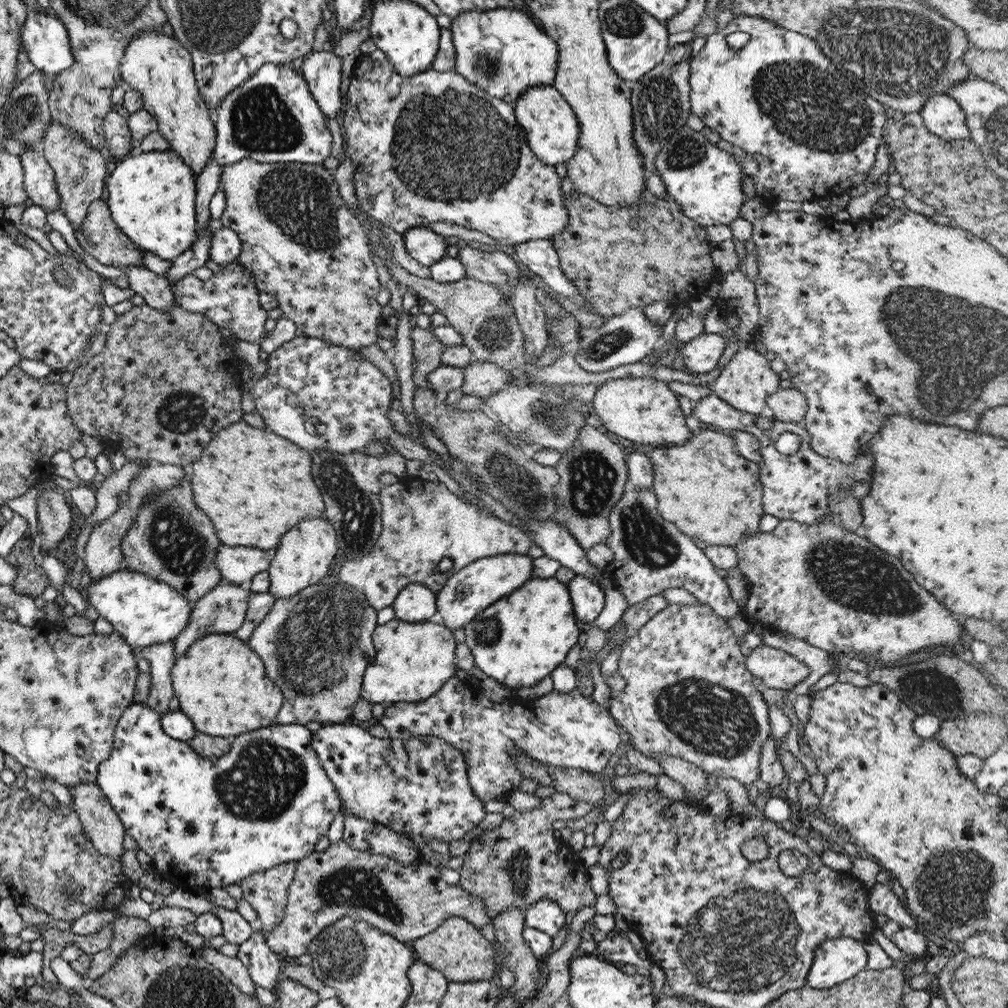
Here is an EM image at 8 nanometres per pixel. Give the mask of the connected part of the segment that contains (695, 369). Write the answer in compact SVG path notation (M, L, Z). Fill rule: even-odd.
M702 332L700 336L685 342L680 353L687 372L693 375L704 375L715 368L723 354L725 340L719 334Z

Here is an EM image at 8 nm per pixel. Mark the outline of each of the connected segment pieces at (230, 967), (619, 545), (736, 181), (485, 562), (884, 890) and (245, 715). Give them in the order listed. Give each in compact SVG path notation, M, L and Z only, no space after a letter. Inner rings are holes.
M213 948L199 949L201 957L216 971L219 971L235 988L245 996L255 995L255 985L249 978L246 969L235 957L228 957Z
M625 488L607 516L610 533L604 543L613 553L611 563L618 577L615 588L623 594L627 606L659 595L665 588L683 588L712 608L719 617L728 618L738 614L737 603L731 599L727 584L717 575L713 563L689 536L659 516L655 504L657 498L651 490L639 492Z
M686 124L673 131L657 149L653 166L663 182L666 194L671 196L679 211L696 225L727 225L738 218L740 206L745 202L745 194L741 189L745 174L741 172L736 158L715 147L699 131Z
M502 554L486 556L465 564L453 572L435 595L435 611L441 616L441 624L451 632L463 628L475 615L499 598L511 594L528 578L532 578L531 560L528 555Z
M890 882L875 883L868 892L869 909L896 922L899 927L915 928L917 920L903 909L903 904L891 890Z
M229 633L203 635L173 662L170 680L173 695L179 703L178 711L193 722L196 732L212 737L232 738L255 728L265 728L267 724L275 724L273 718L278 714L279 706L282 706L283 696L279 688L275 688L275 684L265 676L261 660L247 646L245 641Z

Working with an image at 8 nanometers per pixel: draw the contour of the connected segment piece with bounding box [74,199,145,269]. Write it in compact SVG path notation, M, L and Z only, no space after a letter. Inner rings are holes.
M104 200L89 204L82 227L74 235L79 247L103 266L145 268L140 252L111 221Z

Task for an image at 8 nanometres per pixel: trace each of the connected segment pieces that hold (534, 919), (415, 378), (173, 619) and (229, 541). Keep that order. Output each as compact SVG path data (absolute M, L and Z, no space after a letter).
M539 900L535 904L529 904L523 914L525 927L535 928L550 937L557 934L567 917L567 914L551 900Z
M423 329L413 332L413 350L412 357L414 368L412 370L411 379L414 383L414 388L423 387L426 383L425 376L440 365L440 355L445 346L442 345L433 335L431 330Z
M117 569L99 579L91 579L85 590L87 603L103 620L111 624L130 647L166 643L183 632L192 604L174 588L143 573Z
M239 419L221 428L201 451L199 458L188 466L189 472L193 470L189 474L193 504L211 520L221 544L271 550L277 546L283 532L293 528L299 518L324 514L325 504L309 478L309 466L311 458L305 450L266 428L255 428Z

